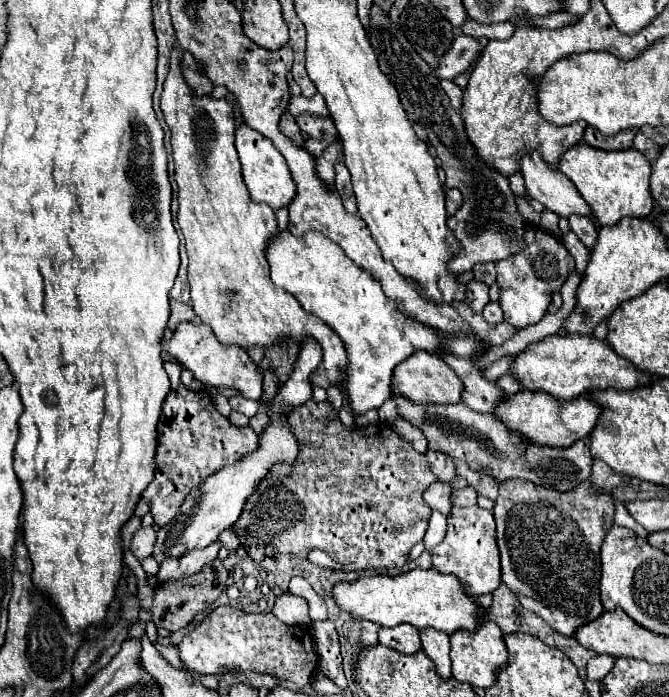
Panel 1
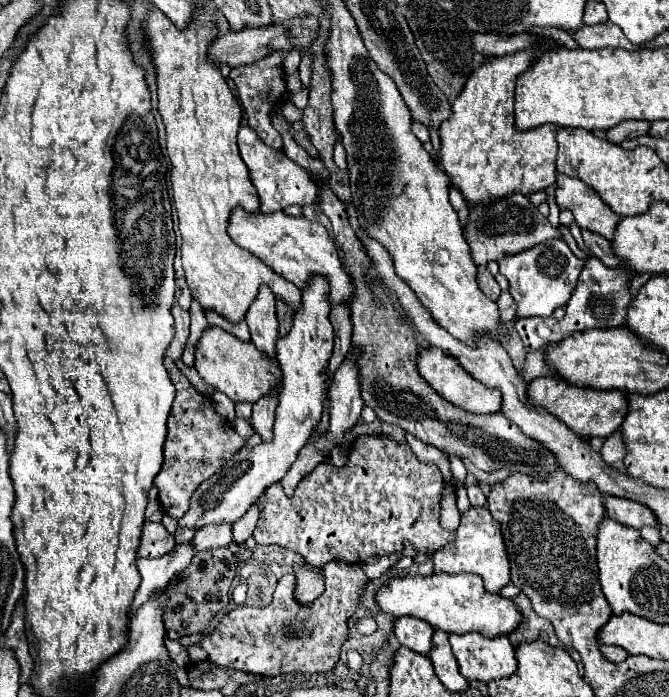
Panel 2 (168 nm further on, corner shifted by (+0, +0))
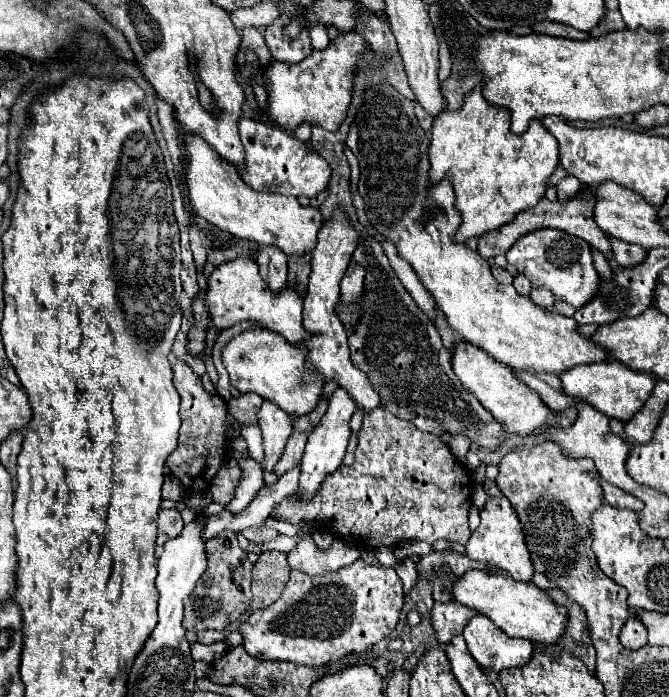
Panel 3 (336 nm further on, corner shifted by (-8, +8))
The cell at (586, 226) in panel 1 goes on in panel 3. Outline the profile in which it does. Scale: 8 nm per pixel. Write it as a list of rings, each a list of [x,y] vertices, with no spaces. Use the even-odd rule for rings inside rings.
[[[609,238],[609,240],[611,240],[613,256],[619,262],[619,266],[633,266],[633,264],[639,264],[641,260],[645,260],[647,252],[641,246],[627,244],[627,242],[617,240],[617,238]]]

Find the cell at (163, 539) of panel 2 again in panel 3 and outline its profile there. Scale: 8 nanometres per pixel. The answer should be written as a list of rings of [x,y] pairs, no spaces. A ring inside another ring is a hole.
[[[171,508],[171,510],[159,510],[159,536],[157,536],[157,546],[161,548],[167,540],[179,536],[179,532],[183,530],[183,520],[179,510]]]

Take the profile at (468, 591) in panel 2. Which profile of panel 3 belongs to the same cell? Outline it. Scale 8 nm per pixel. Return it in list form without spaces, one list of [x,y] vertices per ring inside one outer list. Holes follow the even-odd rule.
[[[491,568],[471,570],[467,572],[467,576],[455,580],[455,584],[447,588],[447,594],[455,602],[487,616],[495,626],[499,626],[511,638],[527,638],[533,642],[551,644],[561,636],[565,626],[565,610],[561,606],[553,604],[547,598],[547,594],[539,590],[535,584],[517,582],[507,572],[499,572]]]

